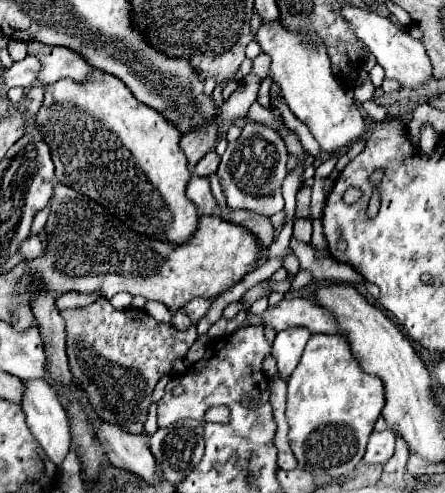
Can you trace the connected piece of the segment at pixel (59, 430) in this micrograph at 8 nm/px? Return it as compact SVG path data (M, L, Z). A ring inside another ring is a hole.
M28 379L28 381L22 381L22 385L24 385L24 391L22 391L20 405L24 409L28 429L36 437L36 441L42 445L50 461L54 465L60 465L64 455L70 449L70 425L66 423L66 411L58 403L58 395L46 379Z

